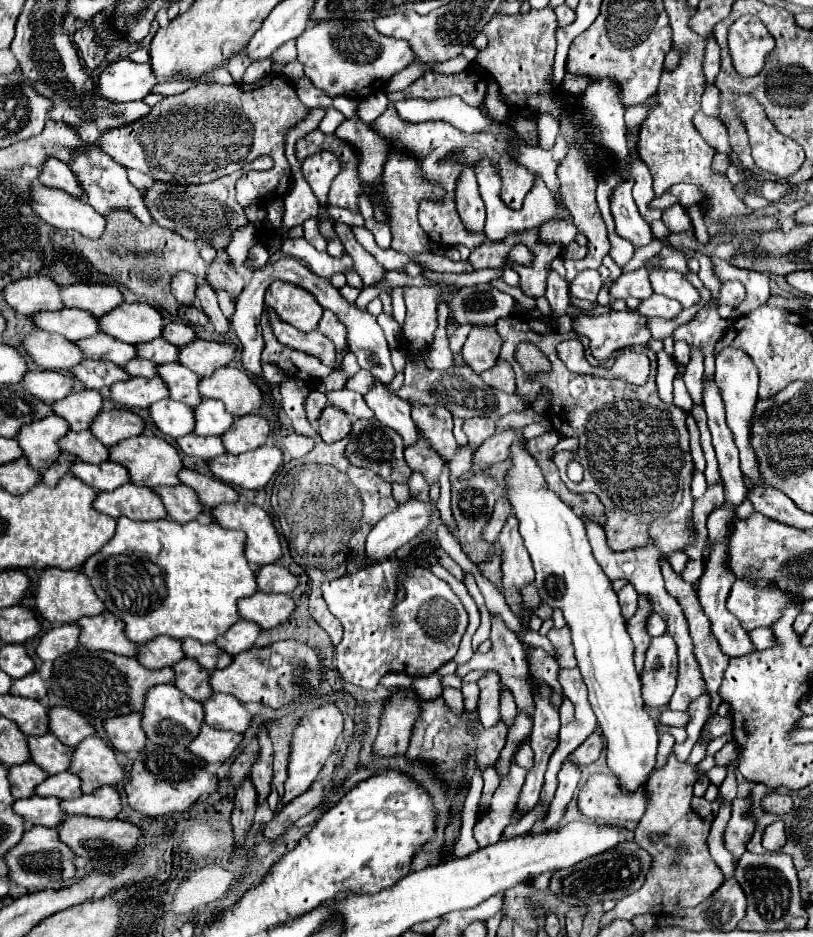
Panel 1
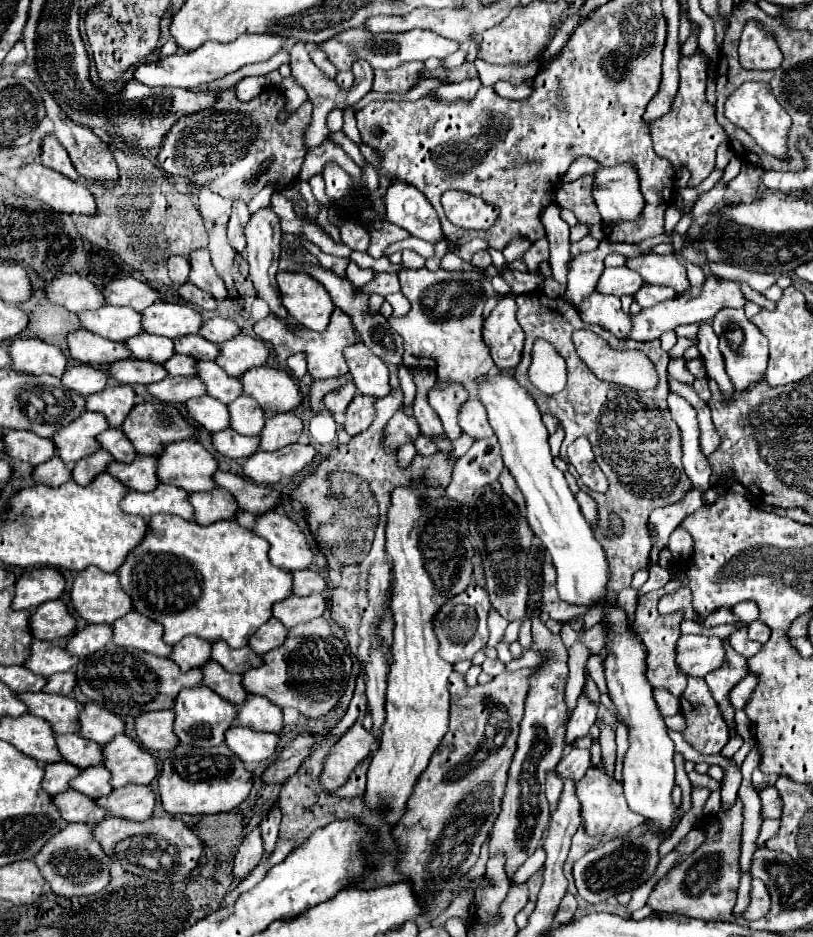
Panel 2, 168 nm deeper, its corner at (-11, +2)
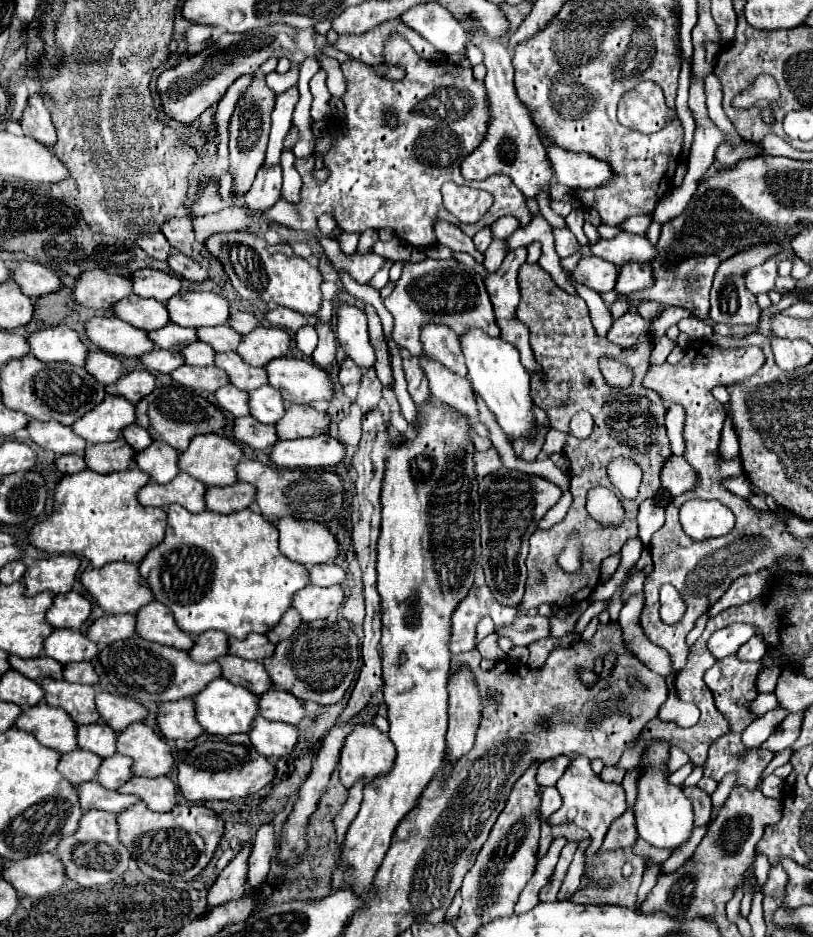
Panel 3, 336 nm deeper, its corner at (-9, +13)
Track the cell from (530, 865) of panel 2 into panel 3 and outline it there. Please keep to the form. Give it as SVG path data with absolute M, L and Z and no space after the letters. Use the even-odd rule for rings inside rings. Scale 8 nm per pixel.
M583 755L573 759L573 763L567 767L565 775L557 781L555 787L563 797L563 805L549 817L549 825L557 827L565 823L575 823L577 827L587 829L591 835L591 845L587 849L587 855L593 855L601 847L609 825L627 811L625 789L619 783L607 783L599 775L595 775L589 759L585 759Z

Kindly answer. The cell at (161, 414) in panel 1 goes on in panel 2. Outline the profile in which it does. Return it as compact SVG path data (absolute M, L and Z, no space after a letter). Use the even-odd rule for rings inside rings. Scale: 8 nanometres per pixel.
M203 396L203 398L193 398L187 402L189 416L197 426L209 430L209 432L219 432L229 428L229 408L227 404L219 402L213 396Z

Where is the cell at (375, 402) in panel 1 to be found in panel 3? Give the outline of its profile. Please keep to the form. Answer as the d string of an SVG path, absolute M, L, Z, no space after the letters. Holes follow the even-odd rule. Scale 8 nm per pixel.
M341 305L337 309L337 339L349 359L357 363L363 371L375 367L375 351L369 343L367 317L361 309L353 305Z

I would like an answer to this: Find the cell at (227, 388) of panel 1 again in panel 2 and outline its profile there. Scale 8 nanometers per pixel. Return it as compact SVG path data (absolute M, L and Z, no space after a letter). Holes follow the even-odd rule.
M259 366L247 370L241 378L243 392L249 394L267 410L269 416L291 412L303 402L299 380L295 380L289 372L271 366Z

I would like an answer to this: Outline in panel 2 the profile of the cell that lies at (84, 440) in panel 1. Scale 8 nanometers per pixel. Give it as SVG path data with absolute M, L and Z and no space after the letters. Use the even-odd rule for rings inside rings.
M109 428L99 436L99 444L101 448L105 448L107 452L111 452L115 456L117 462L133 462L133 458L137 456L133 444L129 442L129 438L119 430L119 428Z

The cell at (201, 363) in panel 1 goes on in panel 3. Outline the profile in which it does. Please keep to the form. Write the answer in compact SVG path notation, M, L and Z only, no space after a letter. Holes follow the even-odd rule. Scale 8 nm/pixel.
M255 327L253 333L243 335L237 353L245 359L245 363L263 367L271 359L285 357L289 353L289 333L279 327Z

